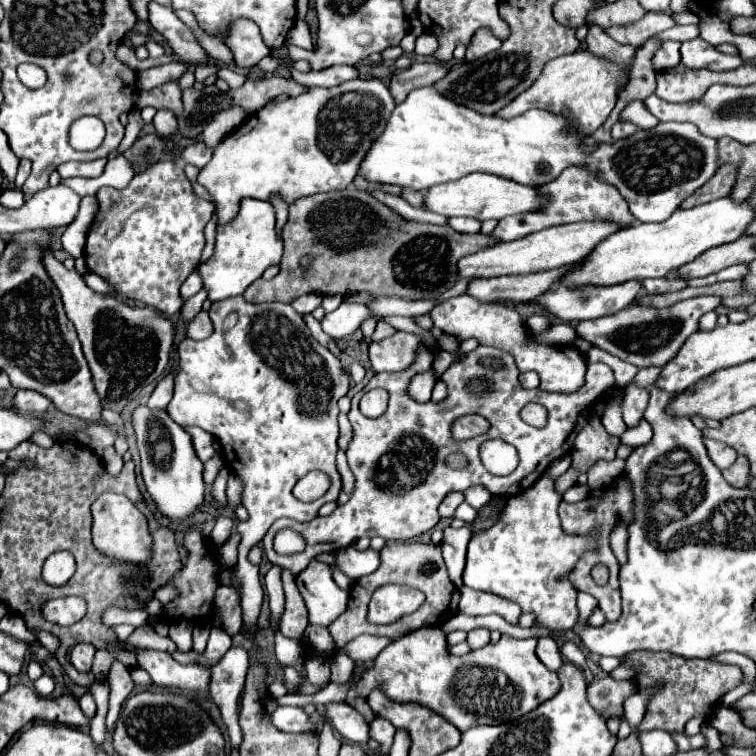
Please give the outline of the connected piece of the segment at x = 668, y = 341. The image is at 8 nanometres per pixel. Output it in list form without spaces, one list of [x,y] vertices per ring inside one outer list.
[[[696,297],[680,301],[668,309],[642,309],[638,305],[632,305],[628,309],[622,309],[620,313],[614,313],[612,317],[600,317],[596,321],[580,321],[576,325],[576,335],[582,335],[584,341],[588,341],[594,347],[600,347],[604,351],[610,351],[612,355],[636,365],[666,365],[678,351],[680,345],[698,331],[698,319],[720,307],[720,297]]]

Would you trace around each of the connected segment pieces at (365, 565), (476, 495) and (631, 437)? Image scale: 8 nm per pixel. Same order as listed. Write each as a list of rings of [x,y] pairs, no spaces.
[[[354,547],[336,551],[336,565],[352,580],[373,573],[380,565],[380,554],[374,549],[356,551]]]
[[[472,487],[472,489],[466,489],[464,495],[466,495],[466,503],[472,505],[474,509],[484,507],[484,505],[490,501],[490,497],[492,497],[484,487]]]
[[[640,421],[636,427],[632,429],[626,429],[620,437],[622,443],[630,445],[630,447],[640,447],[640,445],[646,445],[648,441],[652,439],[652,427],[648,425],[648,421]]]

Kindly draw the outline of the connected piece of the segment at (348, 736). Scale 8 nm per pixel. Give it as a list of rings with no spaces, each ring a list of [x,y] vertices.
[[[348,703],[326,705],[326,719],[346,741],[362,743],[362,745],[370,741],[370,725]]]

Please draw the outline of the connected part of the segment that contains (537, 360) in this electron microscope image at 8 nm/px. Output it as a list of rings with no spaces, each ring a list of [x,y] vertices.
[[[458,295],[452,297],[440,305],[436,305],[432,311],[432,321],[438,329],[444,333],[456,333],[456,337],[468,339],[476,337],[482,345],[502,347],[508,349],[516,357],[516,365],[520,371],[538,371],[540,375],[540,389],[544,391],[560,391],[560,393],[574,393],[584,385],[584,373],[586,373],[586,359],[578,353],[578,349],[572,349],[568,345],[532,345],[530,343],[530,331],[526,329],[524,321],[514,309],[502,307],[502,305],[490,305],[482,303],[476,297],[470,295]]]

